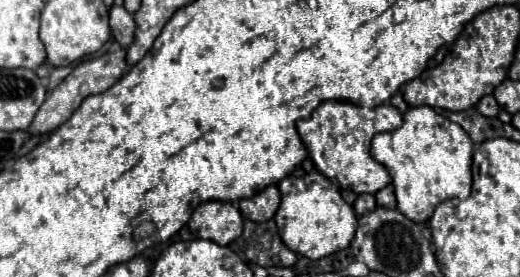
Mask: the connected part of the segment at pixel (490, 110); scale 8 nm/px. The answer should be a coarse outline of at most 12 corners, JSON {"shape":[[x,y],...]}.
{"shape":[[493,95],[477,103],[479,113],[485,117],[497,117],[499,105]]}

